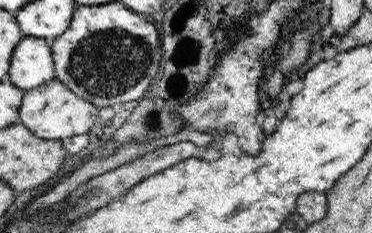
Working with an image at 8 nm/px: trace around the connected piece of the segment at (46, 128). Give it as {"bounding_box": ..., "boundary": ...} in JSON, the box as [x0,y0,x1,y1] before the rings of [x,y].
{"bounding_box":[18,79,100,140],"boundary":[[[53,79],[38,88],[27,90],[18,114],[21,124],[26,125],[32,135],[42,139],[62,140],[68,136],[87,133],[96,121],[100,120],[98,110],[90,101],[78,97],[62,82]]]}

